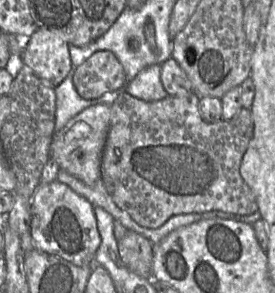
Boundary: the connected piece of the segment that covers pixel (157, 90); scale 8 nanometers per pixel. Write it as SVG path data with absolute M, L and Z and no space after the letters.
M149 65L142 69L126 87L131 96L144 101L156 101L165 98L168 93L161 83L160 65Z

